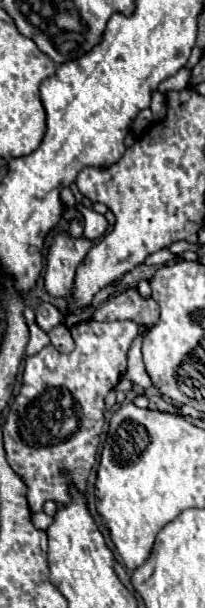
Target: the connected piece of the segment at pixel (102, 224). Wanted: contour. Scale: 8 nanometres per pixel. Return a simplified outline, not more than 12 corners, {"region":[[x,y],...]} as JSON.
{"region":[[77,208],[84,218],[82,236],[104,236],[109,227],[105,216],[89,208]]}

